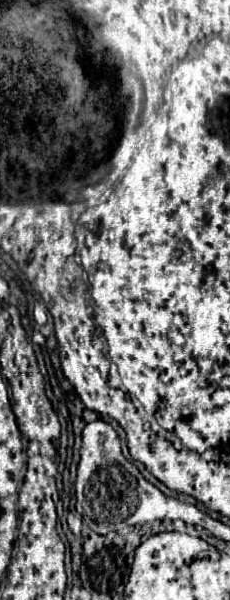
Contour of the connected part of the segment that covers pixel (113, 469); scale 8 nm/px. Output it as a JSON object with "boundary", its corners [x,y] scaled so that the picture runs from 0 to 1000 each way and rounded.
{"boundary":[[[413,700],[361,713],[352,770],[335,780],[326,820],[335,853],[422,890],[465,890],[526,877],[596,877],[709,863],[796,867],[804,873],[839,877],[891,877],[900,867],[900,857],[857,850],[839,840],[717,827],[691,813],[639,803],[613,787],[561,767],[543,767],[543,760],[526,757],[526,735],[509,720],[448,700]]]}

